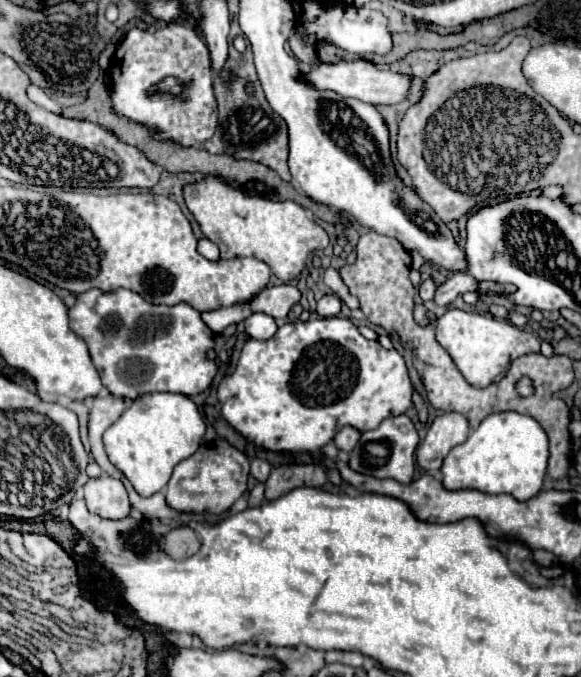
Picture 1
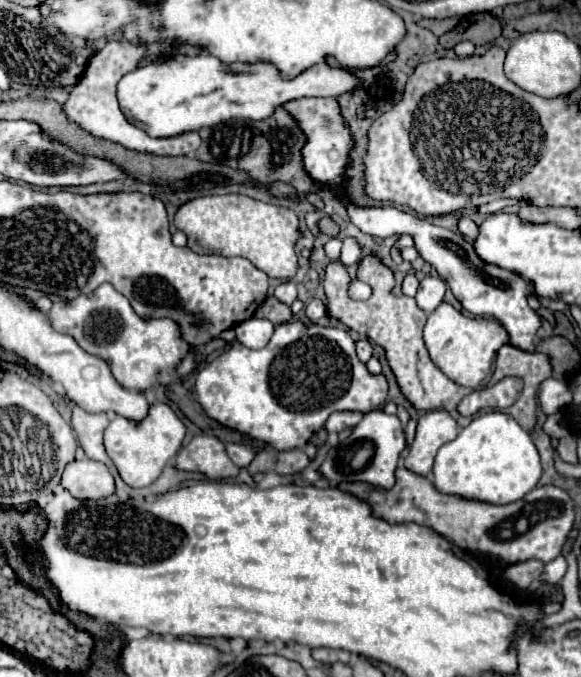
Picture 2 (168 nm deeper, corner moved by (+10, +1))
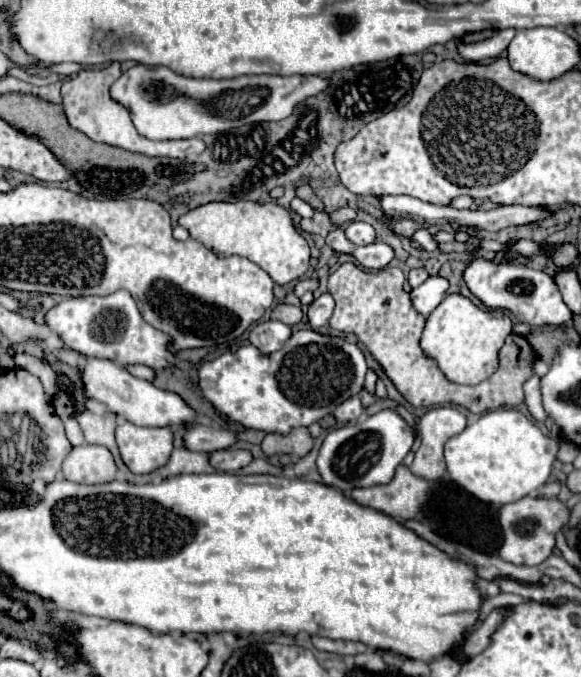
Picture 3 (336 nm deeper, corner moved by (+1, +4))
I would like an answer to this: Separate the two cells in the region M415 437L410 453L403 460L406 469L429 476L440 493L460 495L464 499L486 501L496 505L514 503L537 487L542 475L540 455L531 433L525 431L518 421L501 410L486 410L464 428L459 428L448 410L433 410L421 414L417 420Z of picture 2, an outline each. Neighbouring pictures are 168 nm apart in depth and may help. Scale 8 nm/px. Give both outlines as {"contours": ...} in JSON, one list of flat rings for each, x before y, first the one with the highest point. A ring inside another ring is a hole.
{"contours":[[[448,410,422,413,417,422,416,436,403,465,414,473,432,477,438,450,445,443,456,439,460,428]],[[486,410,468,426,461,428,456,439,440,447,433,465,432,483,440,493,507,505,522,499,537,487,543,471,538,453,531,433,525,431,512,415,501,410]]]}

